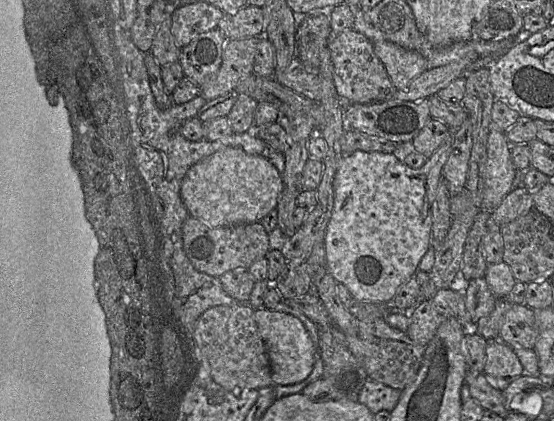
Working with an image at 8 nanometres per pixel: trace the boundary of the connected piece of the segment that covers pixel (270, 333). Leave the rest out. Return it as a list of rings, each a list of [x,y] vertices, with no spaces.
[[[267,307],[254,309],[254,318],[266,346],[272,383],[289,385],[303,381],[310,374],[315,363],[315,346],[303,322],[292,314]]]

